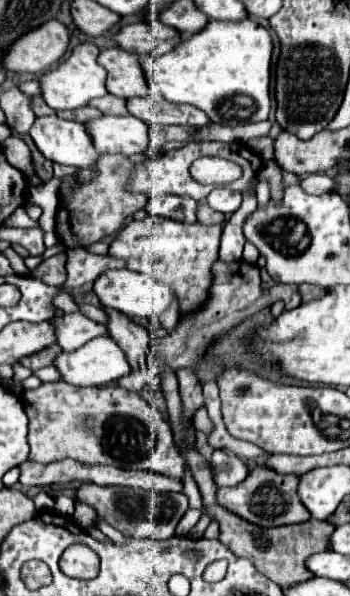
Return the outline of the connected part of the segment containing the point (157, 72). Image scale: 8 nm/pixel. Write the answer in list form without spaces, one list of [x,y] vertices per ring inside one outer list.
[[[250,18],[242,24],[222,24],[220,20],[210,20],[206,28],[170,52],[170,56],[162,58],[150,58],[144,56],[144,70],[146,76],[152,78],[162,96],[170,102],[176,104],[192,104],[200,110],[204,110],[214,124],[224,124],[224,126],[238,126],[244,122],[260,122],[266,120],[270,114],[270,94],[268,94],[268,84],[270,84],[270,64],[272,64],[272,52],[274,52],[274,42],[270,32],[264,26],[258,26]]]

